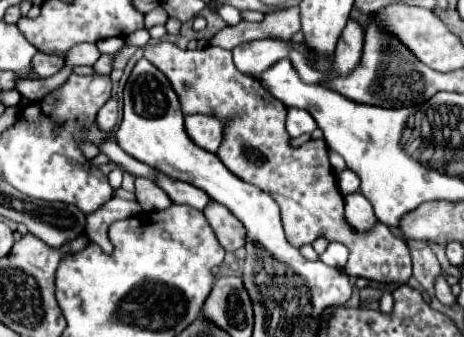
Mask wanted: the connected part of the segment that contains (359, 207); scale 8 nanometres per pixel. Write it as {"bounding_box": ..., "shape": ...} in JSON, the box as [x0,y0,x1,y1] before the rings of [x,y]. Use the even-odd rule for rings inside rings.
{"bounding_box":[344,193,378,233],"shape":[[[352,193],[344,197],[346,201],[346,225],[350,225],[352,229],[358,229],[358,233],[366,233],[370,229],[374,229],[374,225],[378,223],[370,201],[362,195],[362,193]]]}

